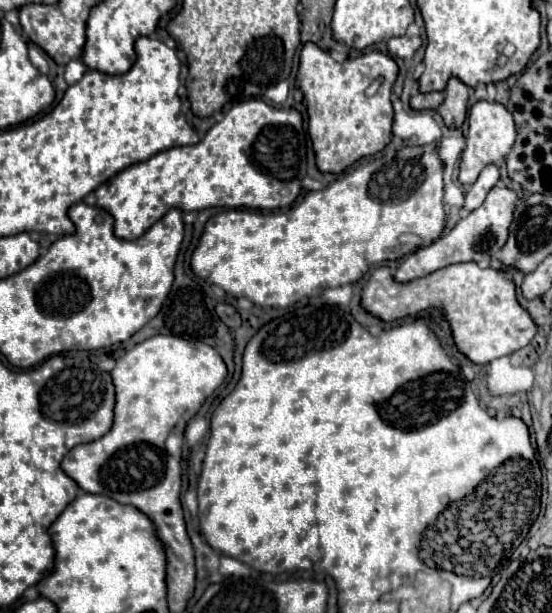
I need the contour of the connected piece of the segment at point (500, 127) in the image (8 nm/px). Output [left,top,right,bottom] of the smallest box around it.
[459,102,515,186]

